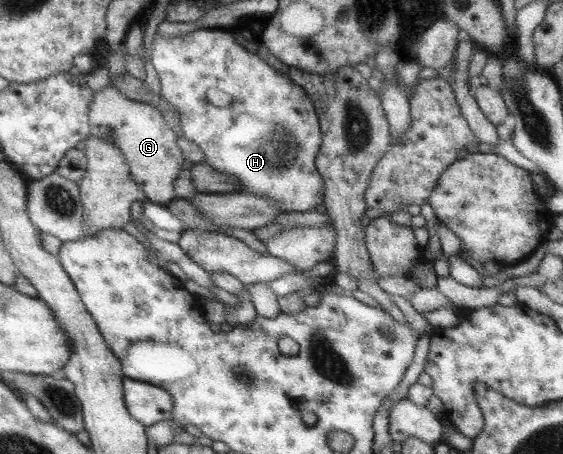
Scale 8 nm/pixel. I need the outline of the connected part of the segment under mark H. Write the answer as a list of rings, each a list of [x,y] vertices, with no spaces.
[[[208,28],[194,29],[181,36],[157,37],[151,43],[151,64],[159,76],[161,85],[160,96],[170,105],[173,105],[180,114],[183,137],[194,142],[202,153],[202,163],[218,170],[219,172],[230,174],[238,182],[238,190],[242,193],[260,194],[269,197],[274,205],[278,206],[280,212],[295,211],[305,212],[313,209],[317,204],[322,204],[323,200],[323,181],[315,168],[315,156],[319,151],[322,134],[316,112],[312,102],[307,97],[301,86],[295,85],[286,75],[279,74],[270,66],[267,66],[256,53],[250,54],[235,42],[233,34],[226,33],[224,29]]]

